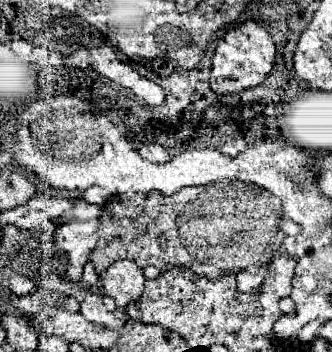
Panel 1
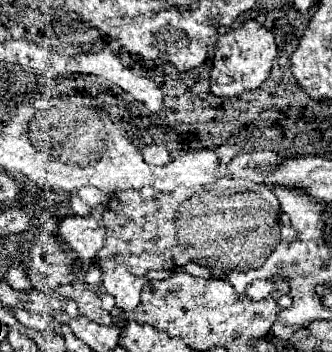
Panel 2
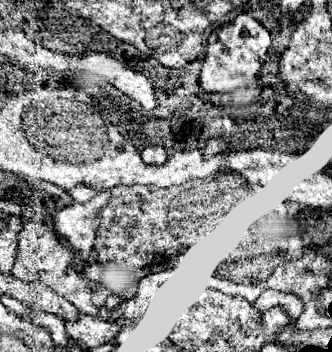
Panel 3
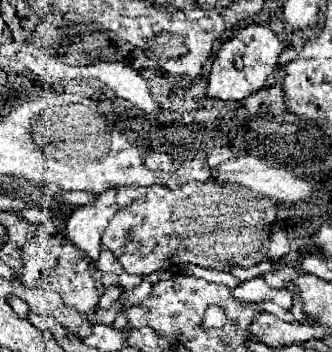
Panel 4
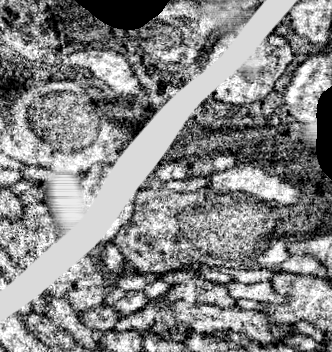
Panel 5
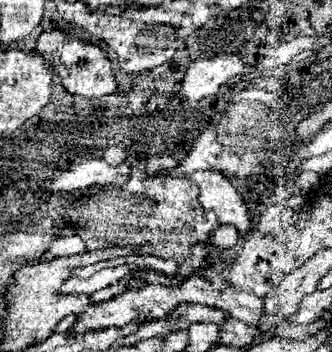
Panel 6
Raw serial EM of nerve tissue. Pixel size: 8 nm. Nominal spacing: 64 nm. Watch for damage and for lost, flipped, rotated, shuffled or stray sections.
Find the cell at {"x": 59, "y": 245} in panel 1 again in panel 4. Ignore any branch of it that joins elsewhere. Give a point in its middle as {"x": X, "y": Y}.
{"x": 87, "y": 224}

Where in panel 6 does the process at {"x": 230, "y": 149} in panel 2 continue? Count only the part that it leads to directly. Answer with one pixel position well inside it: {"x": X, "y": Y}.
{"x": 113, "y": 156}

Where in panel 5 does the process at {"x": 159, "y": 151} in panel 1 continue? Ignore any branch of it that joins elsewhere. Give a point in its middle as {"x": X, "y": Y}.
{"x": 166, "y": 172}

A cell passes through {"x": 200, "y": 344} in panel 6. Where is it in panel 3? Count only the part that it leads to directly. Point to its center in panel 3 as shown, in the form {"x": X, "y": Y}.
{"x": 92, "y": 333}

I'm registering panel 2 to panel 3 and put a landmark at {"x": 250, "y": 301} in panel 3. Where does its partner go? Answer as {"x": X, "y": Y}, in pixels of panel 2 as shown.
{"x": 235, "y": 290}

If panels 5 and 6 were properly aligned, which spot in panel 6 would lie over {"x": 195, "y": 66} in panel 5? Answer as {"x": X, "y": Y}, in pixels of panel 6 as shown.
{"x": 120, "y": 70}

